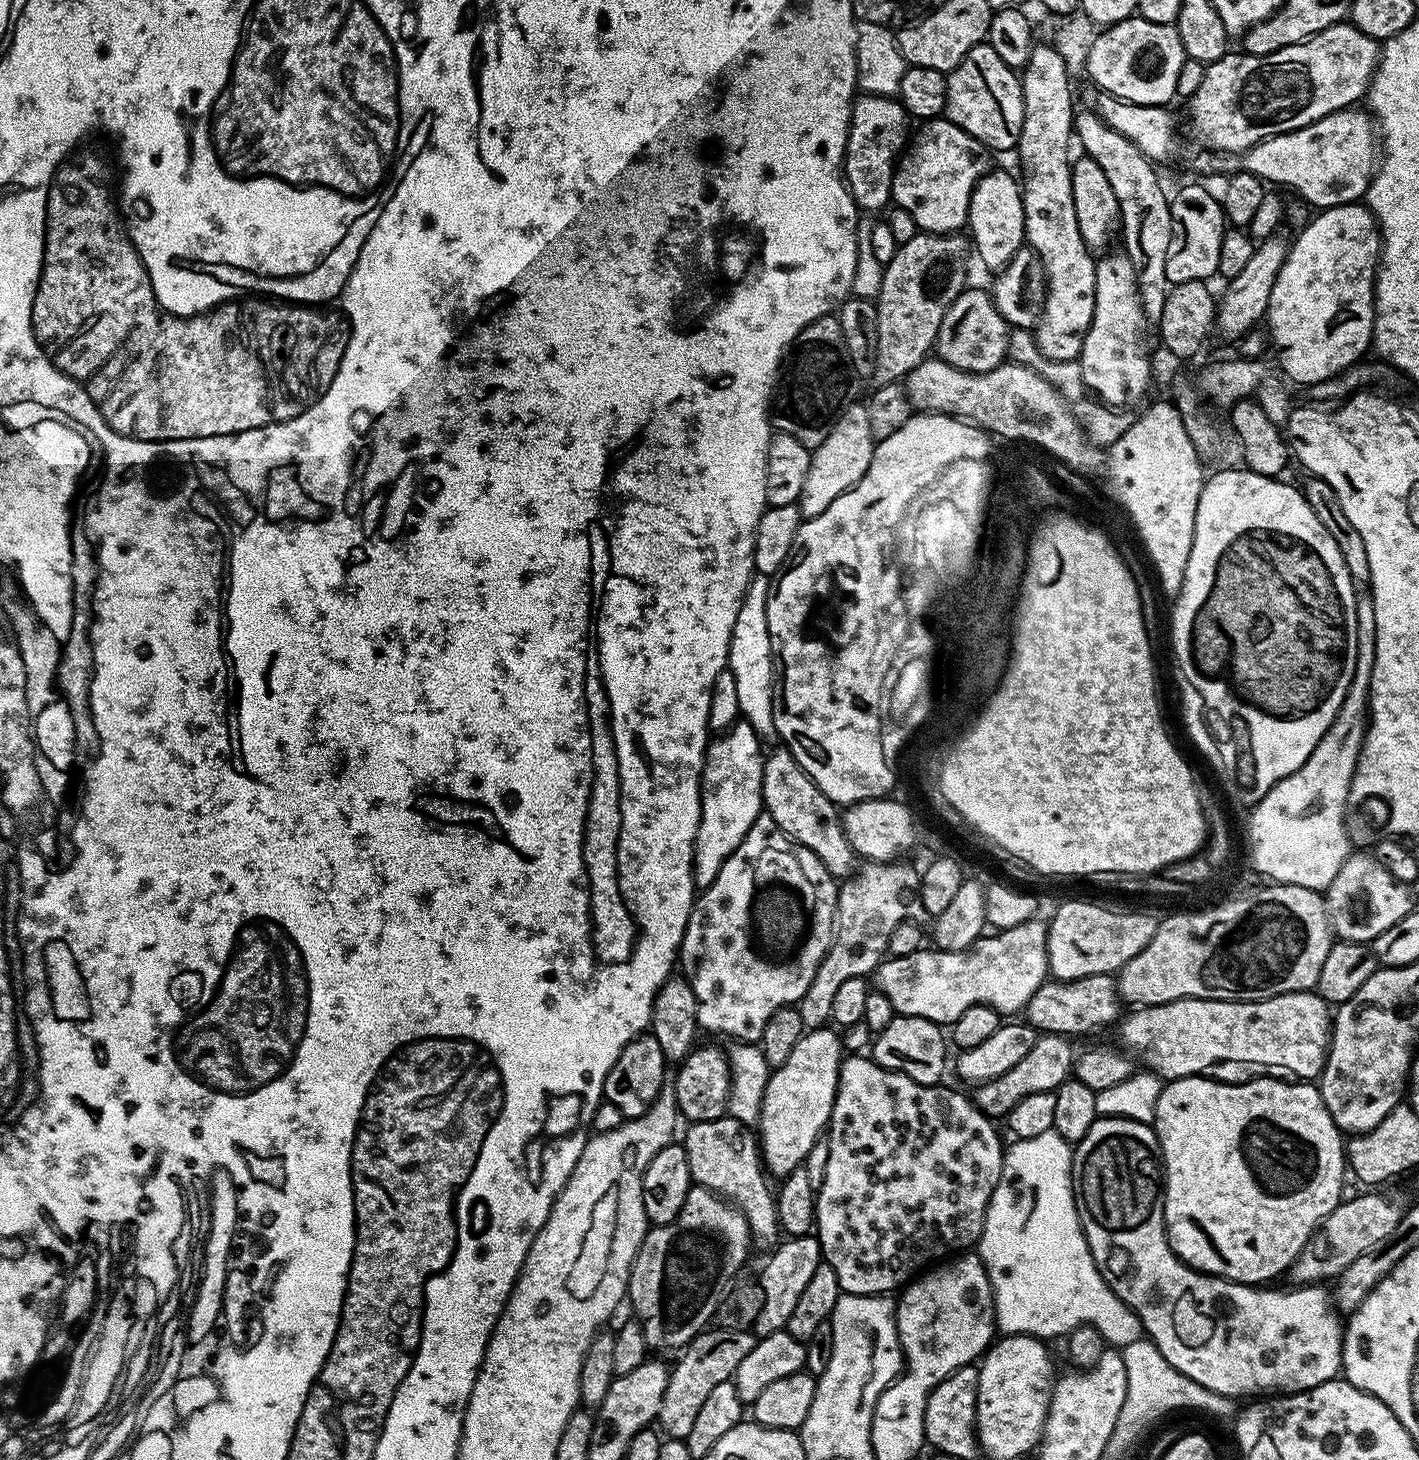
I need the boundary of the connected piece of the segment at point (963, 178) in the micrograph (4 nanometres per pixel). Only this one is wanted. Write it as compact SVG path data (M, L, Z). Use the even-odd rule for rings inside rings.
M928 118L923 121L920 129L915 129L906 151L899 157L892 174L890 196L895 207L906 210L910 218L914 218L917 229L924 234L956 234L967 225L968 203L972 197L972 190L981 176L989 171L989 149L982 142L978 142L966 130L947 118Z

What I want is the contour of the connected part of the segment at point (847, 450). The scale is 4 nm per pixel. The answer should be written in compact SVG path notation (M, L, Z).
M860 402L849 404L840 424L834 426L834 430L830 430L830 434L826 434L826 438L821 444L815 445L810 474L806 476L806 482L798 501L803 515L809 517L822 514L822 510L826 510L826 506L830 506L830 502L834 502L834 498L849 492L866 474L872 456L876 452L877 443L867 407Z

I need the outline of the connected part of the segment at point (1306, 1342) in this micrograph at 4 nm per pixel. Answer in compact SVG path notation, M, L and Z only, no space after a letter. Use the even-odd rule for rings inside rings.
M1100 1116L1090 1126L1086 1138L1075 1145L1072 1153L1072 1193L1076 1199L1076 1209L1080 1215L1080 1225L1088 1243L1090 1254L1096 1263L1096 1269L1110 1286L1110 1290L1131 1312L1140 1319L1140 1327L1146 1333L1156 1348L1186 1378L1198 1382L1206 1390L1219 1396L1237 1398L1236 1396L1252 1396L1248 1398L1264 1398L1269 1394L1287 1394L1290 1392L1304 1392L1308 1388L1318 1386L1327 1380L1337 1379L1342 1365L1342 1346L1344 1345L1344 1328L1330 1295L1324 1286L1288 1286L1285 1292L1279 1292L1276 1286L1253 1286L1237 1284L1234 1280L1224 1280L1220 1276L1210 1276L1207 1272L1198 1272L1188 1264L1183 1264L1174 1254L1168 1244L1168 1231L1164 1229L1164 1165L1160 1155L1160 1143L1156 1137L1156 1130L1152 1124L1143 1124L1131 1120L1128 1116Z

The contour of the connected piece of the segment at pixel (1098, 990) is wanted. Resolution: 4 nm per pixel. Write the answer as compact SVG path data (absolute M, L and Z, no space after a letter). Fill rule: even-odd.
M1094 974L1090 978L1077 980L1049 979L1041 984L1039 990L1024 1007L1023 1015L1027 1023L1044 1034L1059 1034L1069 1038L1084 1036L1087 1032L1096 1032L1099 1028L1108 1028L1121 1019L1122 1001L1116 990L1116 976L1112 974Z

